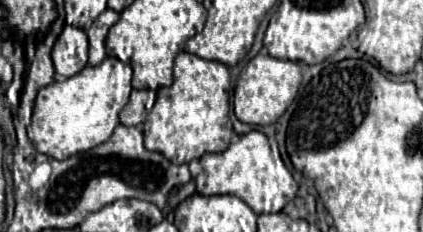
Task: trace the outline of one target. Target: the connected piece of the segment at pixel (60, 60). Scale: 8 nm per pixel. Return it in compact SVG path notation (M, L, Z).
M65 26L53 48L55 72L69 78L87 66L87 34L79 28Z

